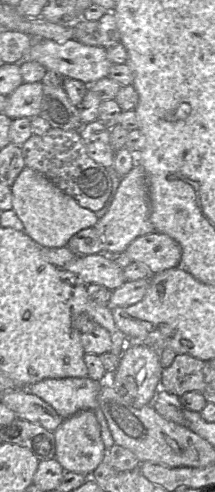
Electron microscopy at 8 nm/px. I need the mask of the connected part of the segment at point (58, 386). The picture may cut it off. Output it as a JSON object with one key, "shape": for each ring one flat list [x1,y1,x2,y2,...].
{"shape":[[89,377,48,378,24,389,51,405,63,419,82,410,92,411,100,425,104,446,108,449,115,442,97,400,103,383]]}

